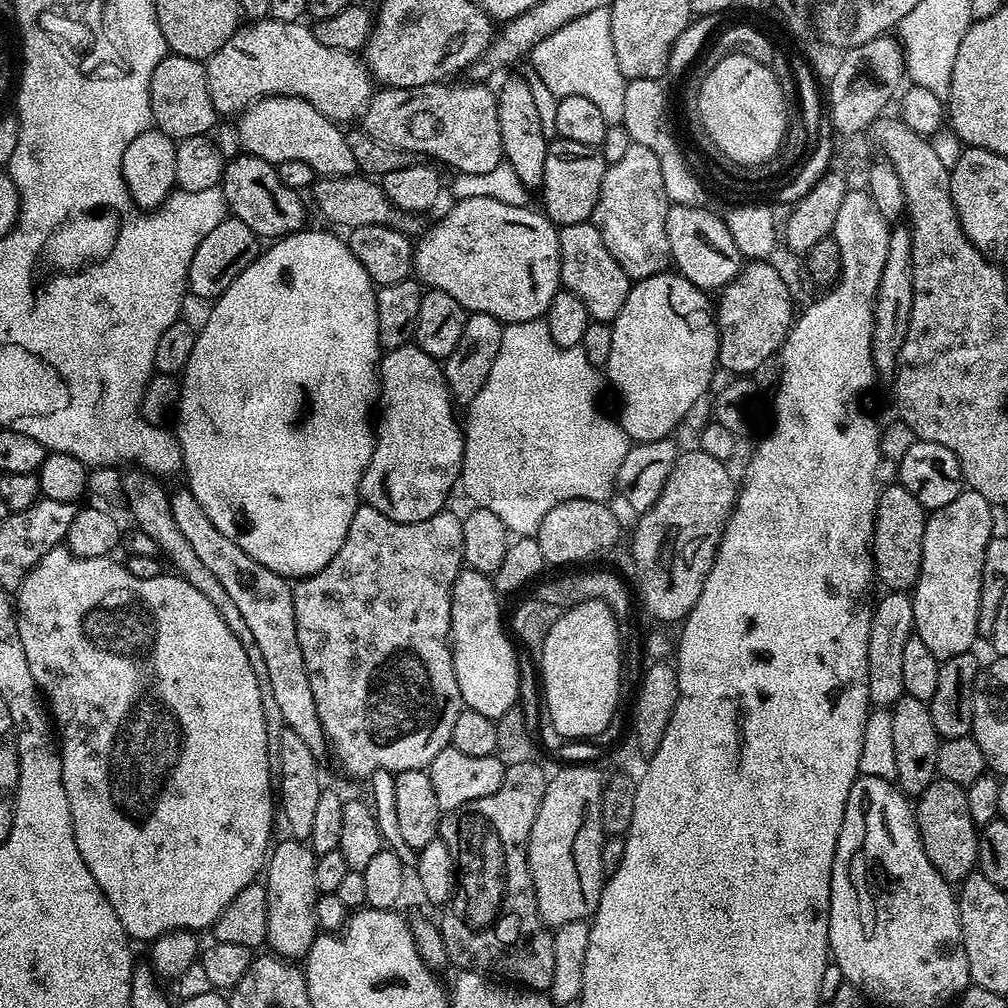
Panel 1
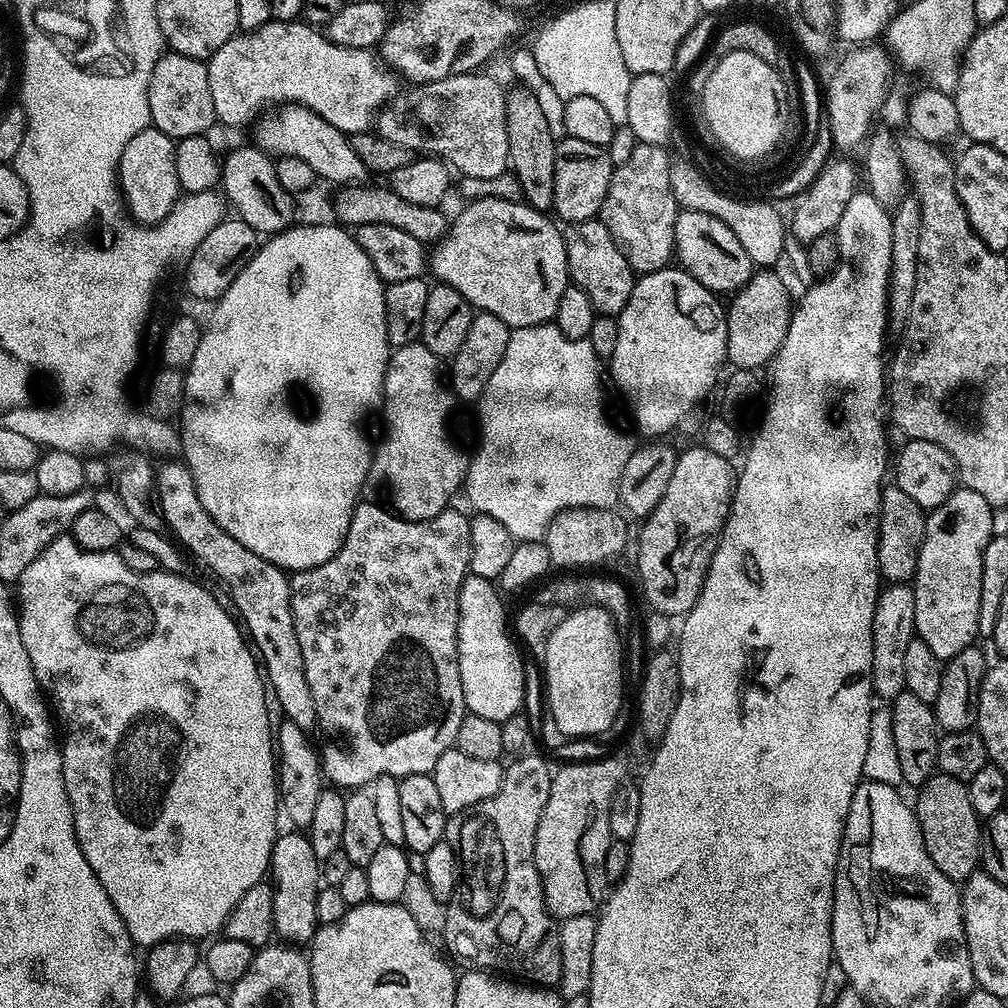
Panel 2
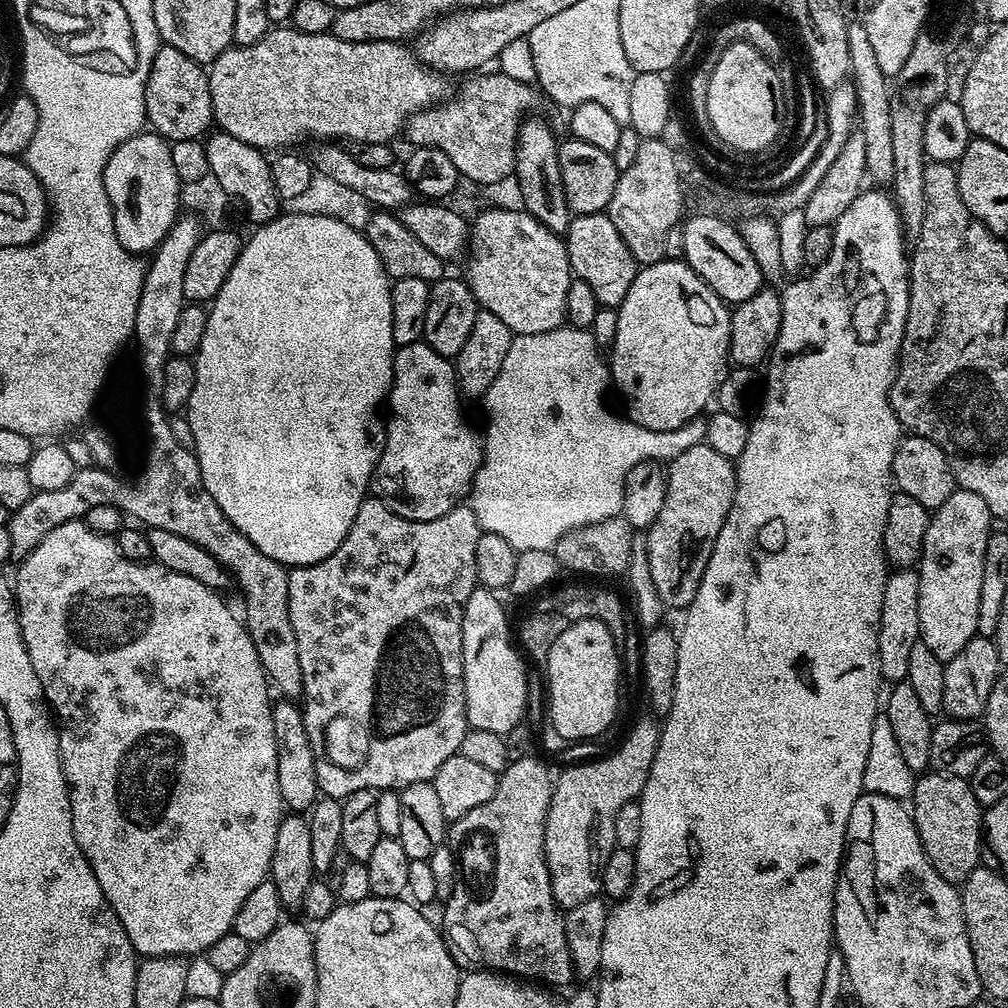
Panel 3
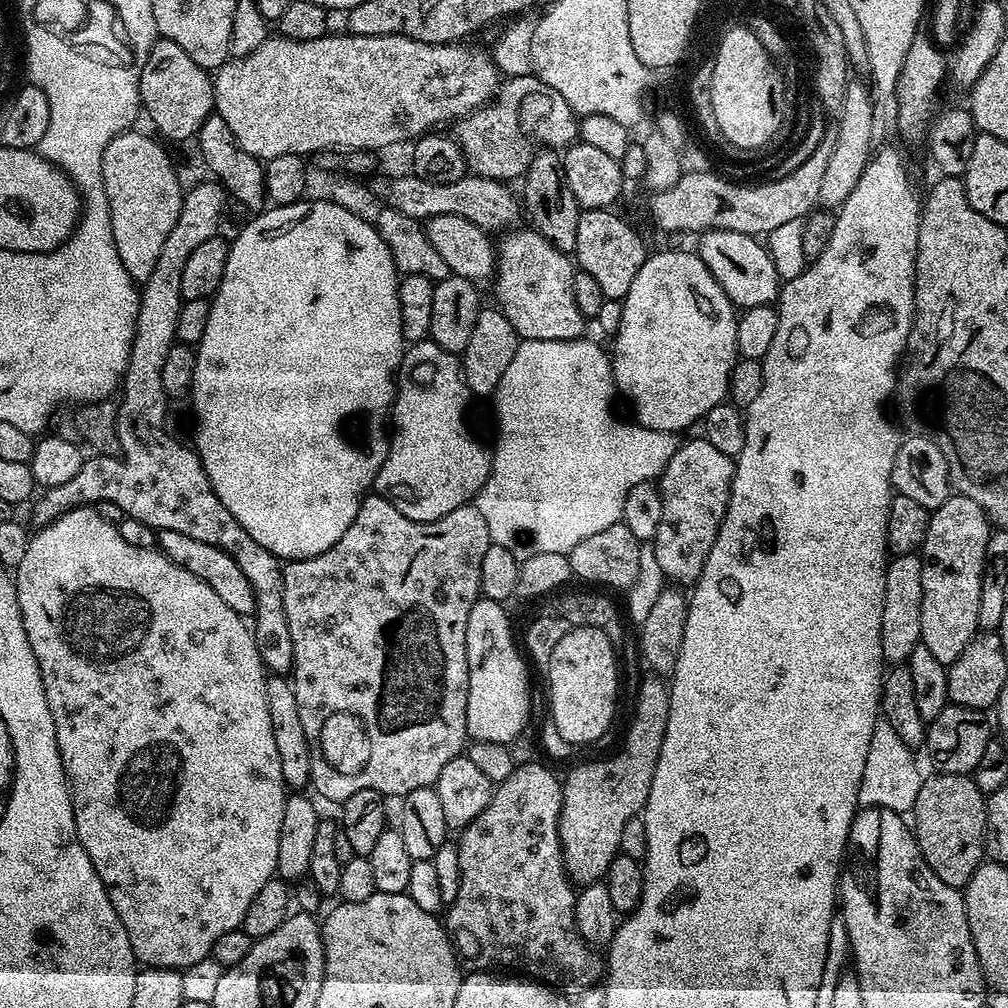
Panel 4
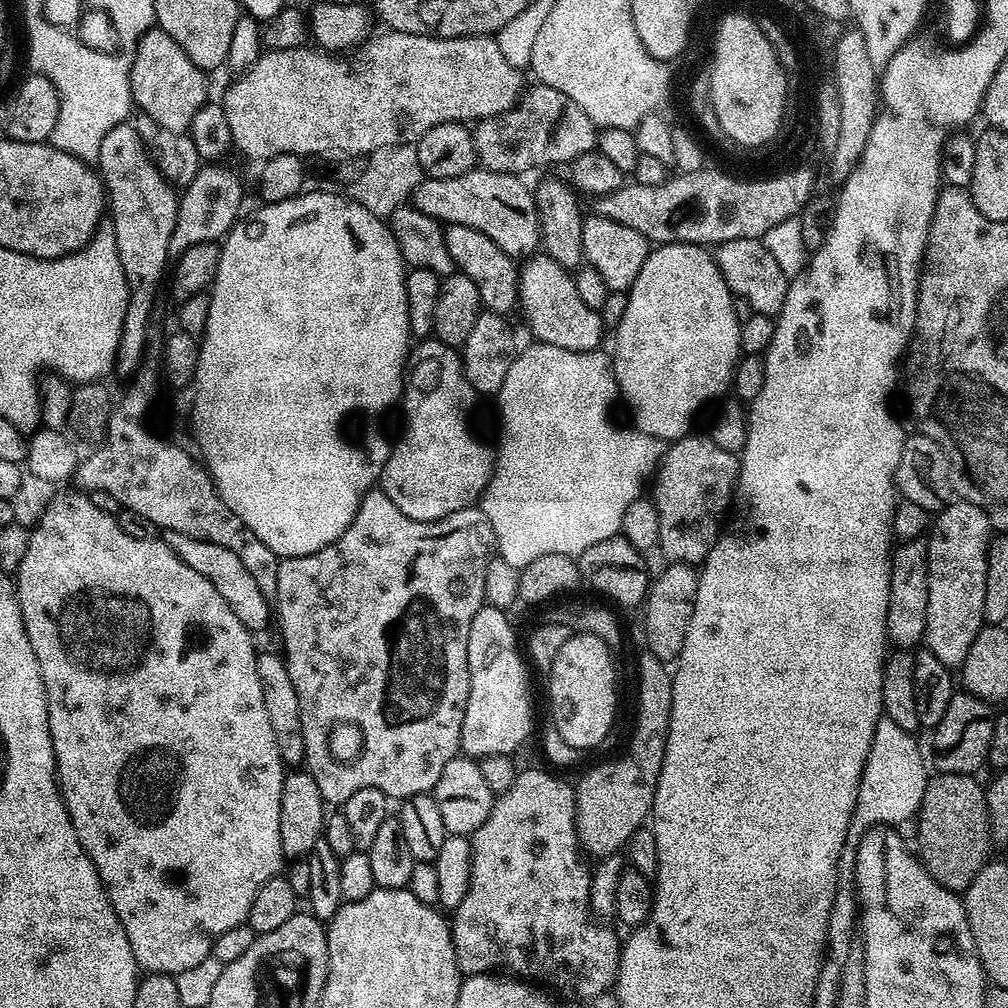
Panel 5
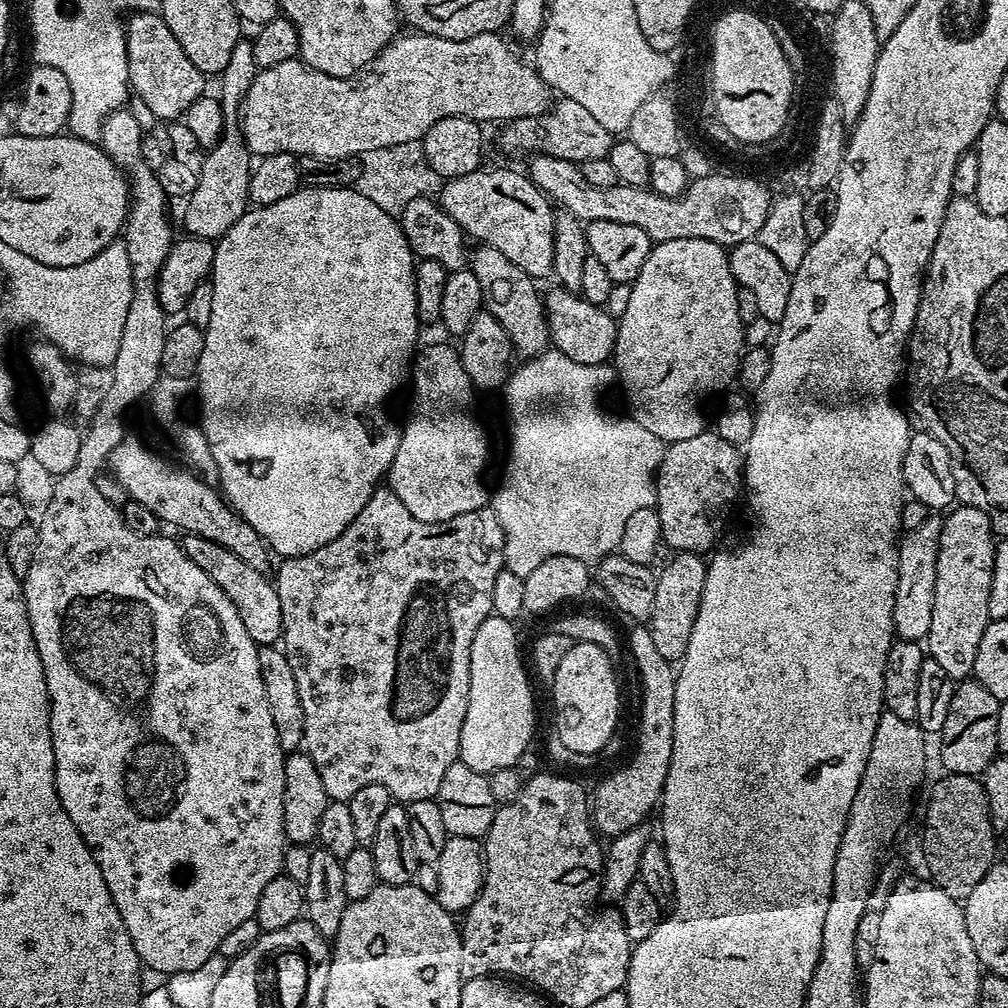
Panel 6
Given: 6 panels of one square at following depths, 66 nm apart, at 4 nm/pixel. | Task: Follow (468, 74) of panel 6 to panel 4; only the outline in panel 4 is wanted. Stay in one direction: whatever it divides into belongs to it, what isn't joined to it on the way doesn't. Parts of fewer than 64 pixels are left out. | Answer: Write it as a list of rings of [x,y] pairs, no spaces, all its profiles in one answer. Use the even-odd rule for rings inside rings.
[[[276,34],[258,50],[239,58],[229,59],[228,63],[215,69],[212,89],[216,106],[215,115],[226,121],[226,126],[230,126],[232,138],[236,145],[246,154],[255,156],[257,160],[266,162],[270,158],[278,158],[278,154],[298,154],[307,157],[308,152],[320,152],[323,148],[336,148],[332,150],[379,150],[387,146],[390,142],[402,142],[403,140],[413,140],[425,135],[429,130],[440,126],[443,120],[455,122],[465,116],[469,116],[473,110],[480,108],[483,104],[489,103],[495,97],[501,83],[502,77],[496,63],[492,61],[491,55],[480,48],[467,48],[467,43],[453,42],[451,44],[427,44],[414,38],[405,36],[353,36],[343,34],[335,36],[329,34],[322,38],[314,38],[310,42],[298,42],[285,36]]]

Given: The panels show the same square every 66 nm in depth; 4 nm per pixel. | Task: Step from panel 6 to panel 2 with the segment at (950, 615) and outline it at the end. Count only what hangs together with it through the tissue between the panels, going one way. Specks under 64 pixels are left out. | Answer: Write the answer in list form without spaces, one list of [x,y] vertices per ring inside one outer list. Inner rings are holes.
[[[960,486],[950,494],[950,498],[946,498],[946,502],[942,502],[942,506],[931,509],[924,521],[924,541],[914,577],[915,635],[934,650],[941,662],[973,647],[975,640],[972,639],[977,639],[978,602],[982,598],[982,550],[986,550],[994,535],[992,515],[994,509],[982,494],[974,494],[974,490]]]

